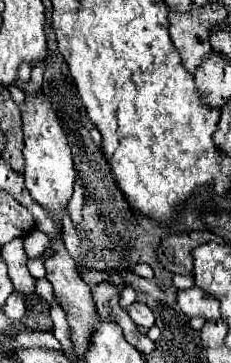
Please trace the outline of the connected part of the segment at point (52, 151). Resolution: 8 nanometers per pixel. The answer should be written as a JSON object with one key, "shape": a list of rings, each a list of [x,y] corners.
{"shape":[[[44,92],[38,94],[24,94],[24,104],[20,106],[22,112],[22,132],[24,132],[24,180],[26,188],[32,198],[44,204],[54,216],[54,220],[62,222],[62,212],[72,198],[72,184],[76,180],[74,162],[68,138],[50,106],[50,100]]]}

